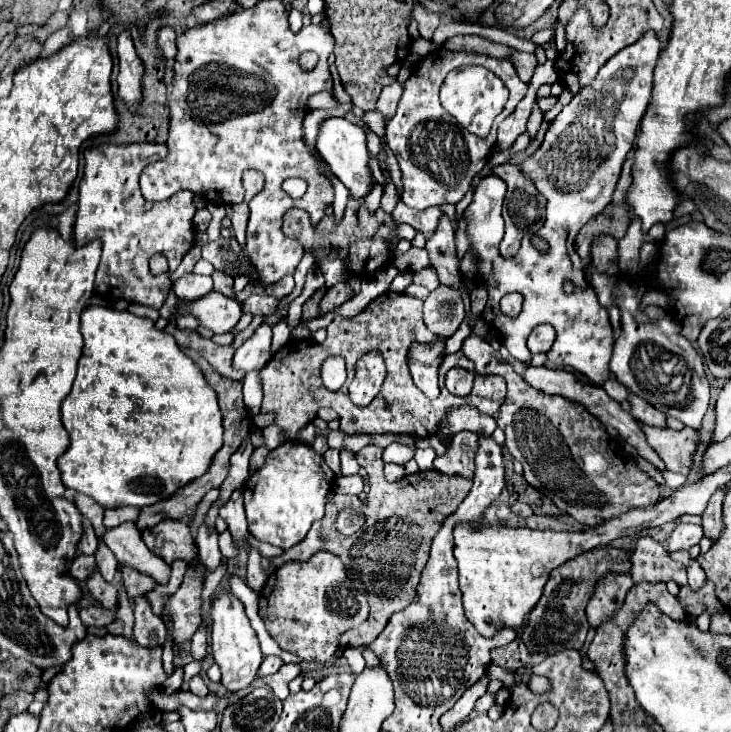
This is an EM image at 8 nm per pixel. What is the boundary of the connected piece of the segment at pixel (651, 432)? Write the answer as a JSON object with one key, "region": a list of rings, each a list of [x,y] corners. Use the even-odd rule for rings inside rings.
{"region":[[[642,425],[648,443],[664,459],[666,467],[674,473],[688,475],[694,463],[694,453],[698,449],[698,431],[684,427],[682,431],[674,429],[656,429]]]}

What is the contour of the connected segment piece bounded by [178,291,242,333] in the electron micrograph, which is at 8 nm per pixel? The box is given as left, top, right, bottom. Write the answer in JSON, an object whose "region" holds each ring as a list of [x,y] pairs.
{"region":[[[212,291],[210,295],[194,303],[182,303],[178,313],[184,313],[184,311],[190,311],[192,315],[196,315],[200,325],[212,329],[214,333],[230,333],[242,317],[240,303],[216,291]]]}

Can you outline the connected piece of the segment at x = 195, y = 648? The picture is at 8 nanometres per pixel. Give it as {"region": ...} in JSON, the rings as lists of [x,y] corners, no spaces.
{"region":[[[202,623],[202,629],[198,635],[194,635],[190,642],[190,653],[194,659],[203,659],[206,656],[206,647],[208,647],[208,635],[206,635],[206,623]]]}

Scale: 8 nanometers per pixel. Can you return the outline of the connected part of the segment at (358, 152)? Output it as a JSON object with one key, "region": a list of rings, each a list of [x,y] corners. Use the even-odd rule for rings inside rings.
{"region":[[[328,119],[320,127],[316,149],[324,157],[324,161],[332,169],[332,173],[350,191],[352,197],[362,199],[364,195],[368,195],[372,191],[372,187],[376,185],[376,179],[372,177],[372,171],[370,171],[370,155],[368,155],[368,147],[366,147],[366,133],[362,127],[358,127],[346,119]]]}

